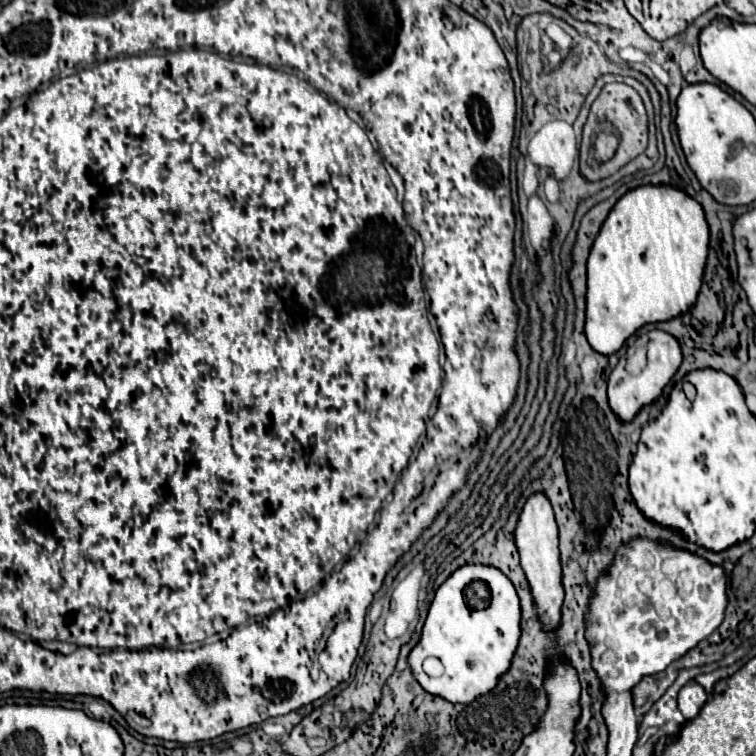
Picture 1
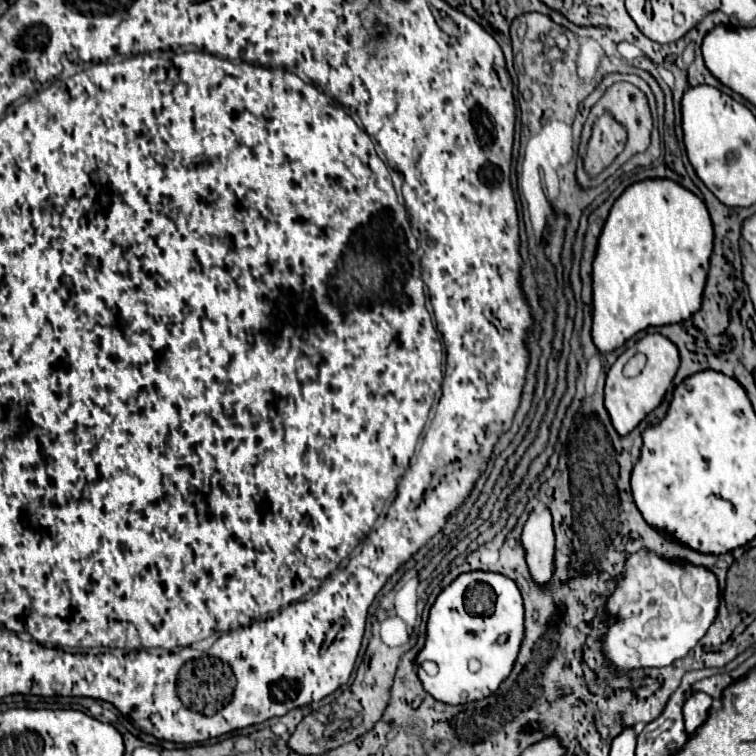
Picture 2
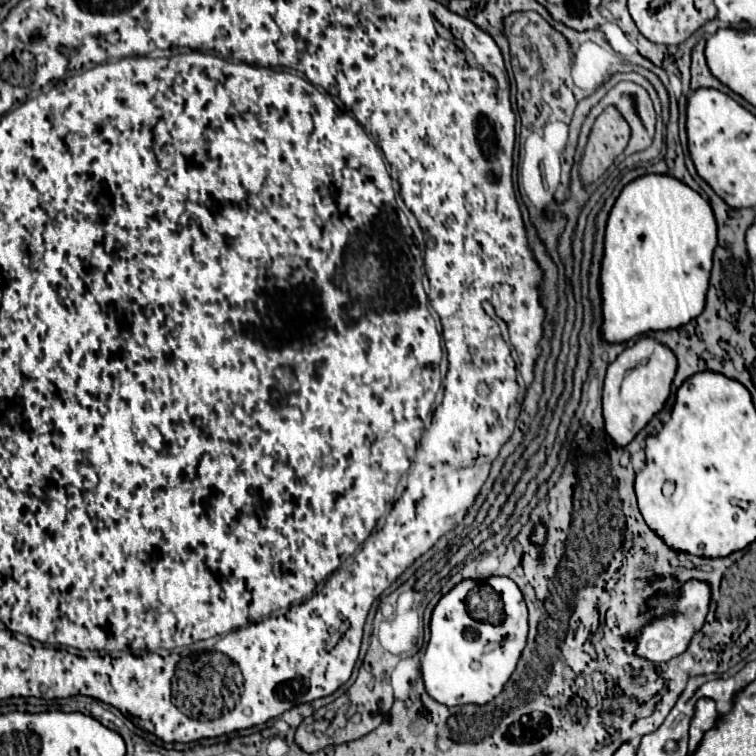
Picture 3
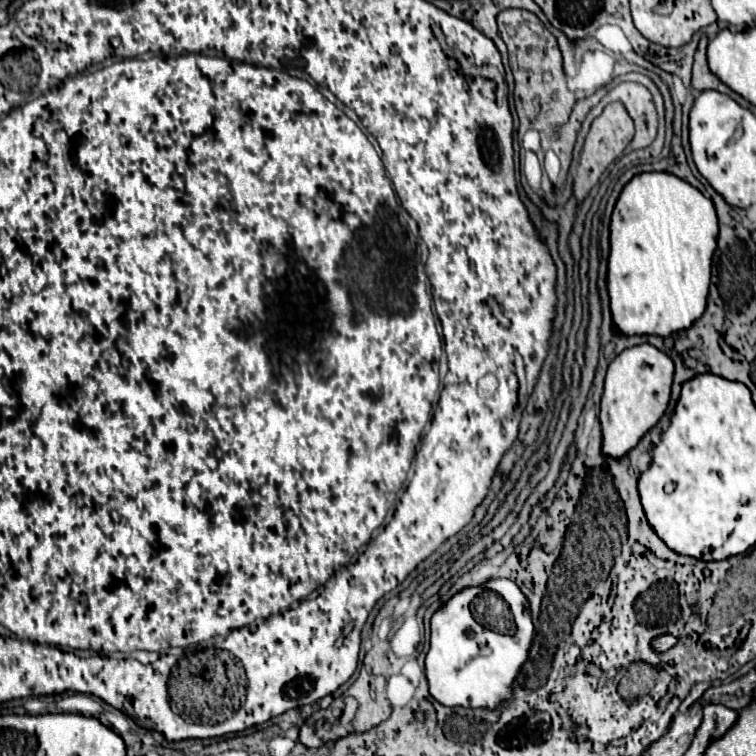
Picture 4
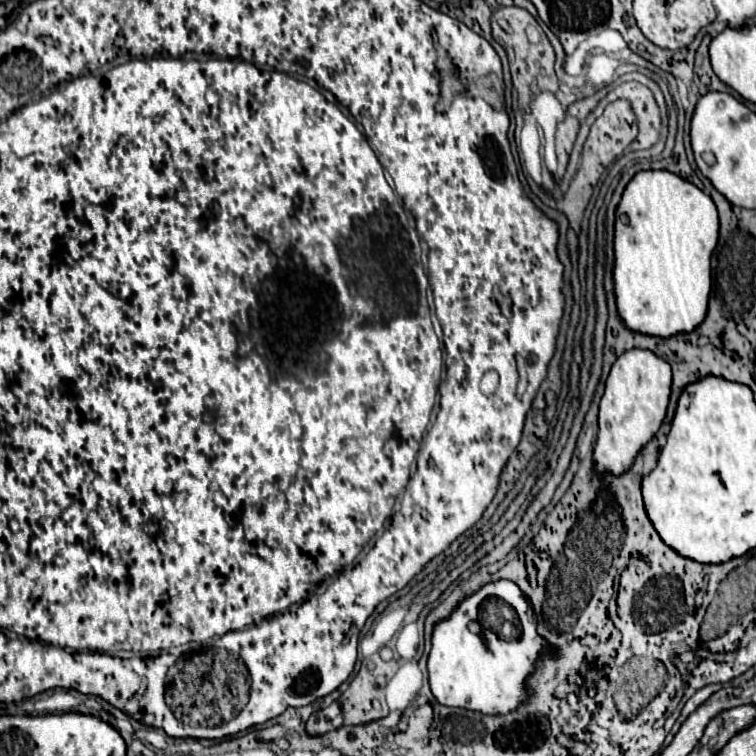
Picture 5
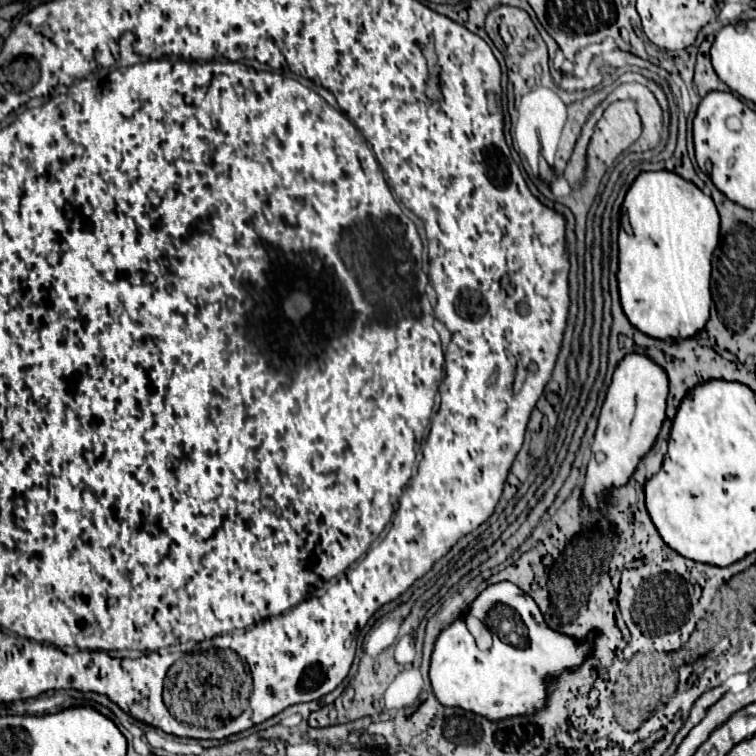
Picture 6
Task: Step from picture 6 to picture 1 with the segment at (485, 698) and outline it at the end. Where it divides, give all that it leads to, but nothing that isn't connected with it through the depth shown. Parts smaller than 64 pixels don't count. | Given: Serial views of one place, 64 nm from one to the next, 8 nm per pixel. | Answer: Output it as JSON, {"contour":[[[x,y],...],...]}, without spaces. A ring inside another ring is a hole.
{"contour":[[[468,564],[468,566],[458,568],[438,588],[438,592],[432,600],[432,606],[428,610],[428,618],[426,618],[420,642],[408,656],[408,662],[410,662],[410,668],[416,676],[416,680],[420,682],[420,686],[426,692],[440,696],[452,704],[456,704],[456,702],[466,704],[482,694],[488,694],[498,684],[498,678],[502,674],[506,674],[506,670],[510,668],[510,662],[518,648],[520,618],[522,618],[522,612],[520,612],[520,602],[518,602],[514,584],[500,570],[496,570],[492,566],[482,566],[482,564]],[[428,656],[436,656],[444,664],[444,674],[440,678],[430,678],[422,672],[422,662]]]}

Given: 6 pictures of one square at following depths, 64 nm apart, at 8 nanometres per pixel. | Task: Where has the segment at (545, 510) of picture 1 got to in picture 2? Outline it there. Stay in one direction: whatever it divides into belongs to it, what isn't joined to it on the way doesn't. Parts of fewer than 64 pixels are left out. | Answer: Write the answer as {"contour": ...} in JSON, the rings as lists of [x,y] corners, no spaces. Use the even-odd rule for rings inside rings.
{"contour":[[[530,514],[524,532],[522,544],[526,550],[526,562],[532,572],[532,578],[538,584],[544,584],[552,576],[554,562],[554,532],[552,532],[552,516],[546,514]]]}

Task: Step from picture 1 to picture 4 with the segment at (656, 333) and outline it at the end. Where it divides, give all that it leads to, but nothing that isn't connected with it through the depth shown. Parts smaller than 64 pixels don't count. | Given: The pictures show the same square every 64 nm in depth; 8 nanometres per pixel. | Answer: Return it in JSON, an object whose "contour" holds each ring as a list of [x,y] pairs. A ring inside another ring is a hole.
{"contour":[[[640,344],[618,354],[608,366],[604,394],[600,402],[602,456],[624,458],[644,434],[658,424],[670,400],[674,362],[650,344]]]}

